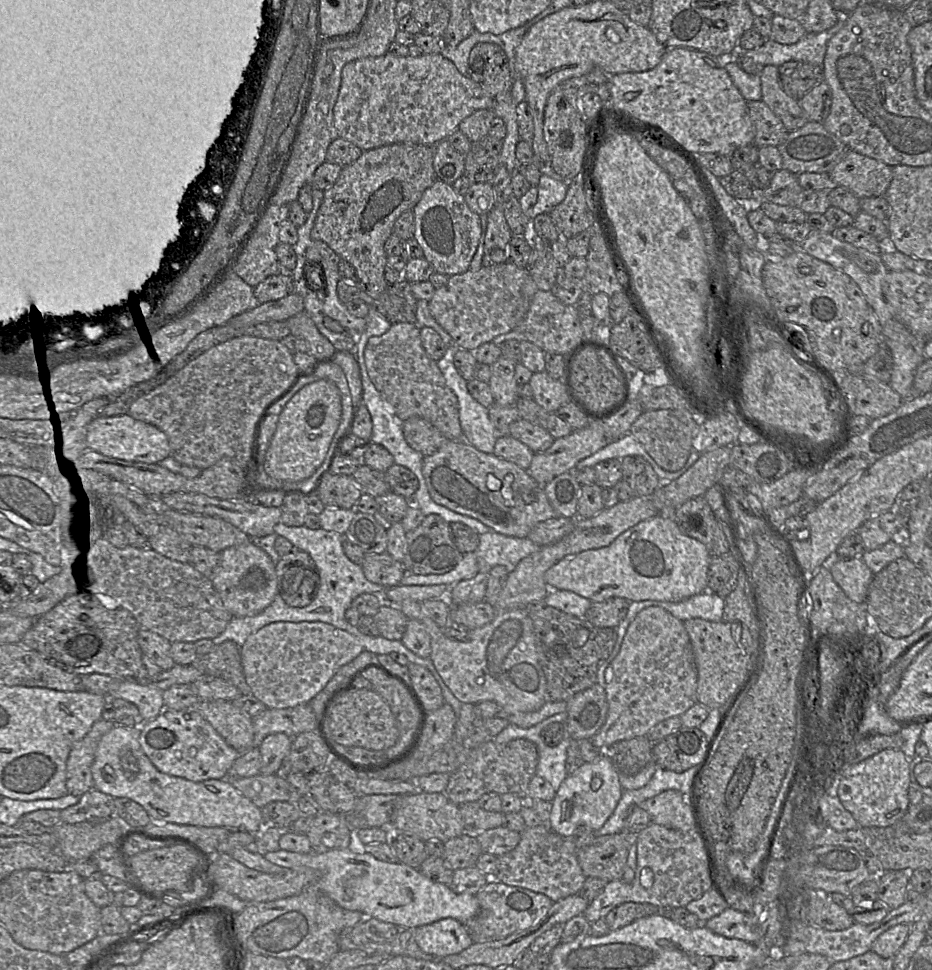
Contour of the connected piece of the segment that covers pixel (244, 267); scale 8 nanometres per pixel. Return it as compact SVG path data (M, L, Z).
M272 205L269 208L246 251L233 268L234 273L252 288L267 277L281 273L276 247L280 243L280 228L288 219L289 211L289 205Z

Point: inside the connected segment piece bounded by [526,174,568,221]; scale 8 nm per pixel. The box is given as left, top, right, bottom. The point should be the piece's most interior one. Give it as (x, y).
(551, 192)

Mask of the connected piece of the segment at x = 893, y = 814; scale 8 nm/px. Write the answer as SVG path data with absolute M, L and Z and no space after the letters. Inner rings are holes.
M885 749L860 763L847 766L833 791L859 827L888 827L907 812L909 787L909 762L905 754L900 749Z

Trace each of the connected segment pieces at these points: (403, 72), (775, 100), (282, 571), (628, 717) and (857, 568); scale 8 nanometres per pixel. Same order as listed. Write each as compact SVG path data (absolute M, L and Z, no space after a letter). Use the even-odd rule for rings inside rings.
M386 53L350 61L343 67L334 106L334 126L339 137L355 144L363 152L396 143L436 145L457 130L462 120L481 109L494 109L494 97L485 93L469 76L462 75L441 53L417 57Z
M767 65L761 71L762 101L780 118L788 131L804 126L808 121L799 101L782 88L779 68Z
M299 550L280 557L275 565L278 594L291 607L305 607L320 586L318 568L311 556Z
M652 606L641 610L629 624L620 650L605 672L608 712L604 725L590 739L598 749L615 743L646 737L658 723L680 717L697 702L697 669L689 635L683 621L666 610Z
M861 557L840 559L832 566L830 572L849 599L864 604L875 574Z

